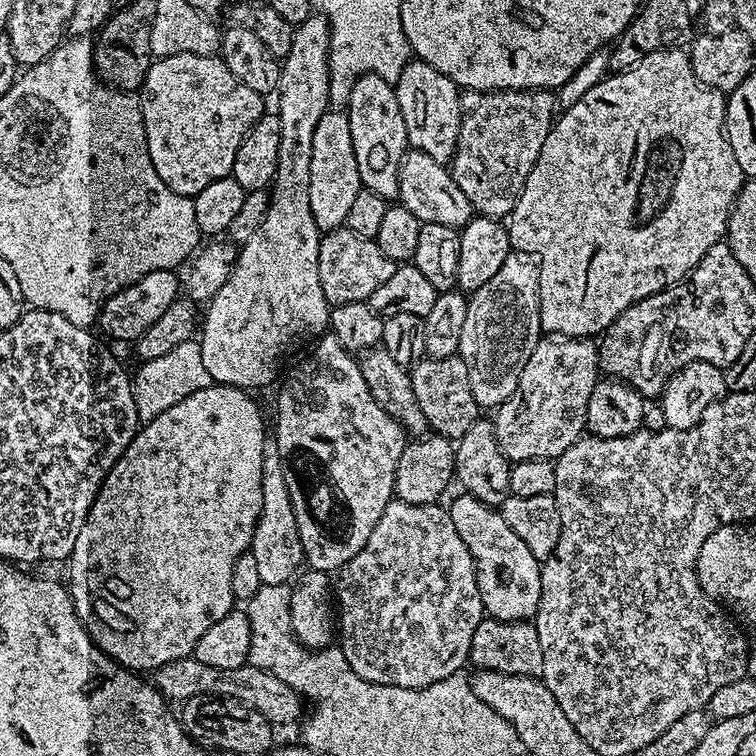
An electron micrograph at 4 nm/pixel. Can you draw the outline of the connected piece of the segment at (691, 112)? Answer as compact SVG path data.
M665 46L654 50L649 56L643 56L638 63L627 68L625 72L612 72L598 82L592 89L584 94L580 101L568 104L567 107L559 113L558 119L553 123L552 129L548 131L546 142L542 146L542 150L538 154L538 158L534 162L534 166L530 170L530 174L524 183L522 194L518 198L518 202L514 206L511 216L507 217L506 227L508 230L508 240L517 253L523 254L529 258L534 258L536 265L536 281L538 282L538 290L540 291L540 326L545 333L551 334L556 338L596 338L608 331L609 326L622 315L631 304L636 304L640 300L650 298L654 294L661 292L663 288L670 288L673 284L679 284L691 273L693 268L698 266L698 262L702 262L702 258L706 254L706 250L710 250L710 246L721 243L725 239L728 231L728 215L732 209L732 204L736 201L736 195L742 183L742 173L738 162L734 158L734 150L730 150L730 142L724 131L724 109L726 107L725 93L716 92L713 88L708 88L702 82L698 82L698 78L694 74L690 62L688 61L687 51L680 46Z

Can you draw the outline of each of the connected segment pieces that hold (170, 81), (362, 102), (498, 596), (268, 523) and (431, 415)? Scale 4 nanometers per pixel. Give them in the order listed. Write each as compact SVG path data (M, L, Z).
M178 54L153 59L152 65L142 77L144 93L139 93L140 113L144 119L146 146L150 154L150 162L154 162L154 170L158 170L158 178L183 196L195 198L210 182L218 182L218 178L232 175L234 158L238 154L238 146L246 138L246 134L255 126L259 116L265 115L266 108L261 93L250 90L224 64L223 59L216 56L195 56L194 54Z
M378 74L359 76L346 97L346 111L350 118L350 138L354 138L354 159L358 162L361 185L384 200L395 201L400 194L400 167L410 145L393 81L378 78Z
M460 494L448 508L466 550L470 550L476 567L476 581L484 611L493 620L518 620L528 622L535 617L542 598L541 561L530 554L530 549L504 520L503 511L478 502L473 496Z
M275 454L269 455L264 461L264 497L250 554L256 561L258 574L264 585L288 584L305 563L302 538L298 534L298 522L294 518L294 506L290 502L290 490L284 481L280 458Z
M457 354L456 362L448 362L448 358L425 358L413 364L410 371L414 398L418 398L422 414L426 414L429 429L435 435L459 442L478 419L478 406L474 402L474 394L470 391L470 378L463 355Z

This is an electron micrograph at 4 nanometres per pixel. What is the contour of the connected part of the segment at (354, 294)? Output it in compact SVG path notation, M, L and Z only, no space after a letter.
M347 226L334 228L330 232L323 233L320 237L318 278L322 282L322 294L328 300L329 305L349 304L359 300L367 302L370 294L374 294L374 290L378 290L378 286L382 282L386 282L386 278L390 278L390 274L394 274L397 266L397 261L388 260L386 254L382 254L382 250L378 250L375 240L362 238L351 232Z

